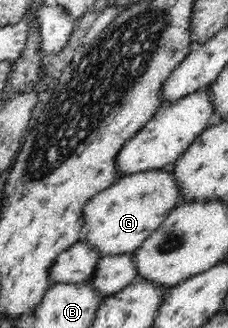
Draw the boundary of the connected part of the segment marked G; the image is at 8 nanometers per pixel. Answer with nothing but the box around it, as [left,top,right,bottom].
[83,166,182,255]

